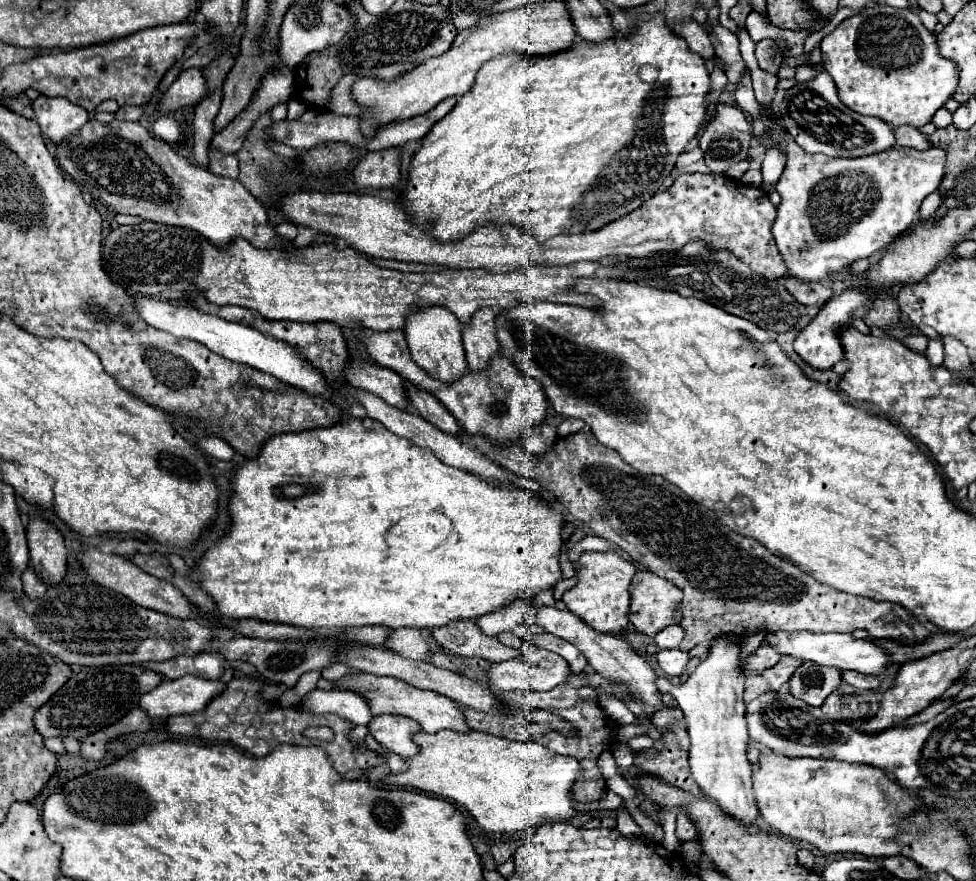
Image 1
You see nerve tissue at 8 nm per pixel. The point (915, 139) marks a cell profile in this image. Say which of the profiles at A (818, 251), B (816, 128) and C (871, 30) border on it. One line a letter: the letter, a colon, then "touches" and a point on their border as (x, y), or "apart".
A: touches (912, 148)
B: touches (894, 137)
C: touches (907, 125)

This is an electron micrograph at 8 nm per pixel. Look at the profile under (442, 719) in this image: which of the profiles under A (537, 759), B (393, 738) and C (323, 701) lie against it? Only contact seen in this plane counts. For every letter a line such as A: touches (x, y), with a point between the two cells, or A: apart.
A: touches (444, 729)
B: touches (401, 715)
C: touches (358, 694)

